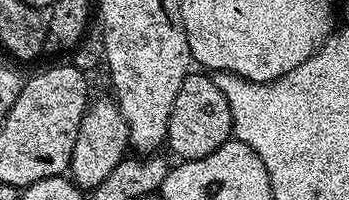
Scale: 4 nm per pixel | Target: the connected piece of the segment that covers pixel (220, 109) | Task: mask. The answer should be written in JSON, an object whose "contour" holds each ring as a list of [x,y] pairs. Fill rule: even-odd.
{"contour":[[[206,73],[188,74],[181,84],[181,92],[177,92],[177,100],[173,100],[173,112],[169,112],[166,145],[171,146],[176,159],[192,162],[201,160],[201,156],[209,156],[209,152],[217,152],[221,144],[232,138],[231,102],[225,100],[225,92],[221,92]]]}

